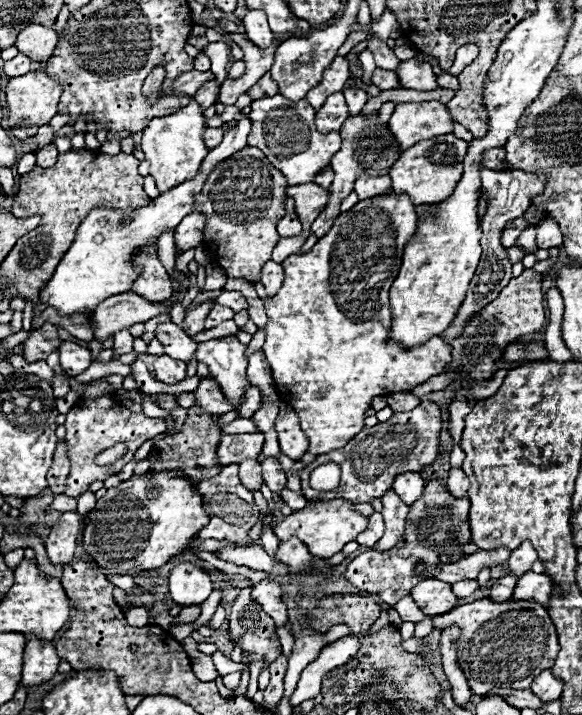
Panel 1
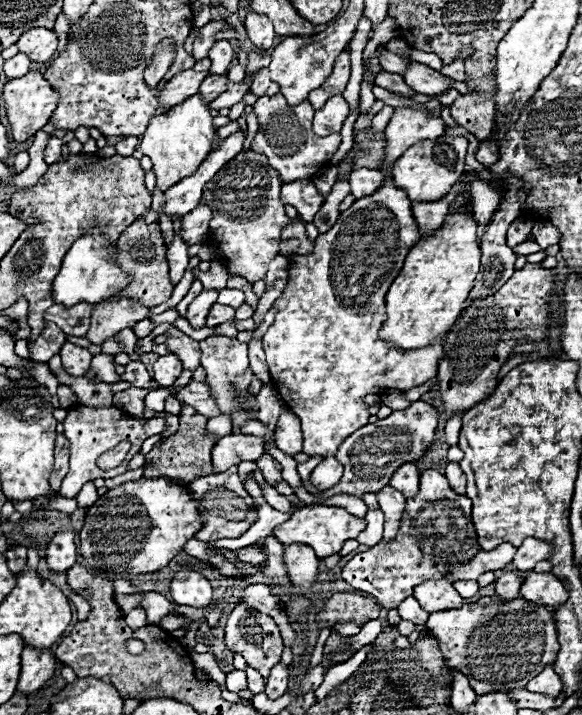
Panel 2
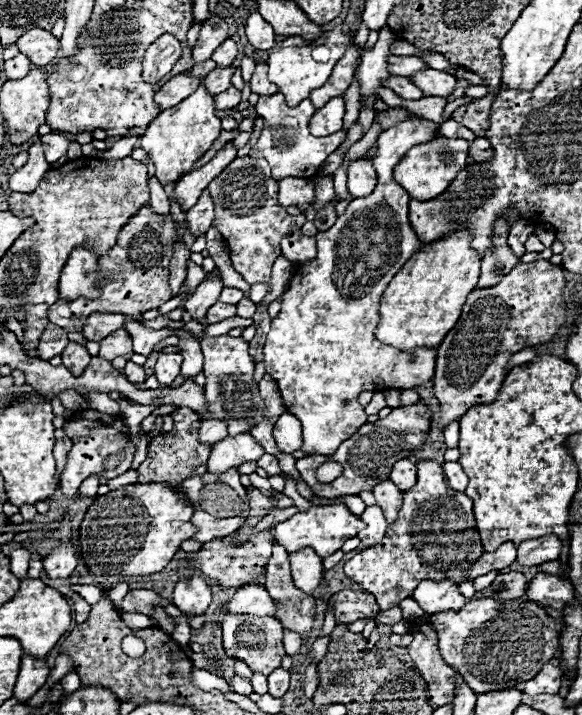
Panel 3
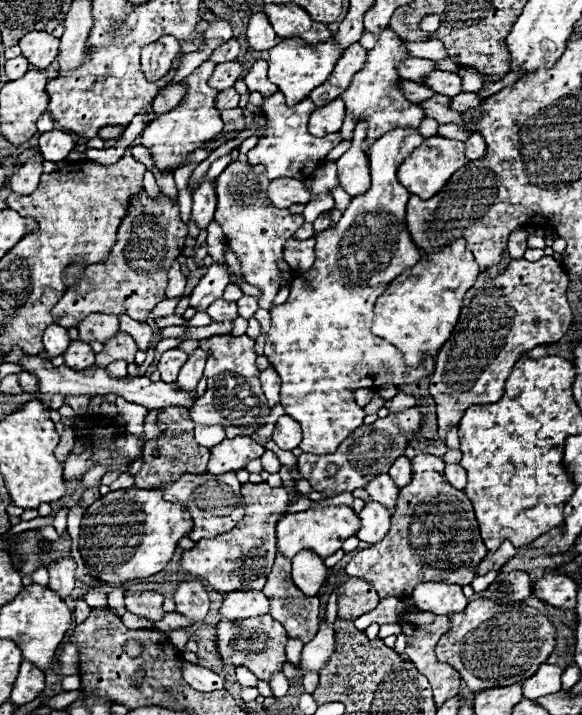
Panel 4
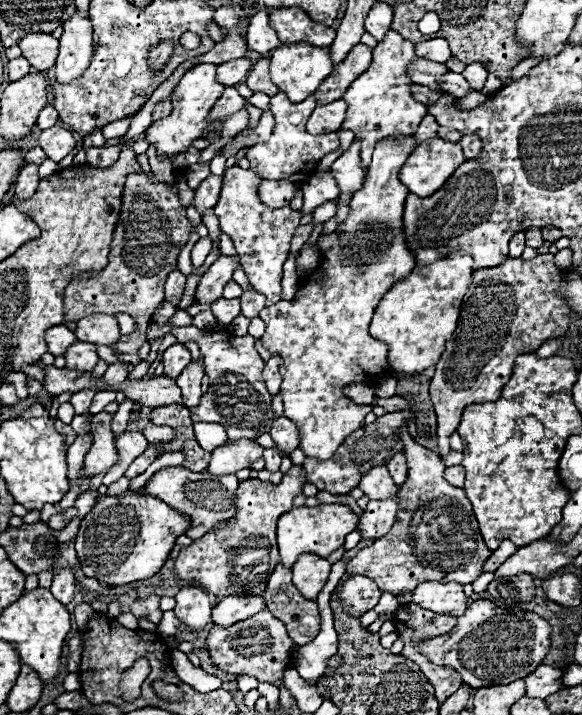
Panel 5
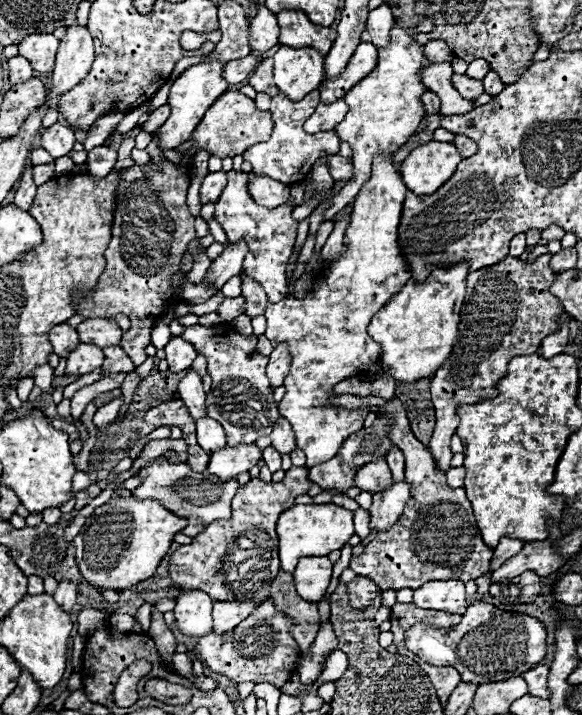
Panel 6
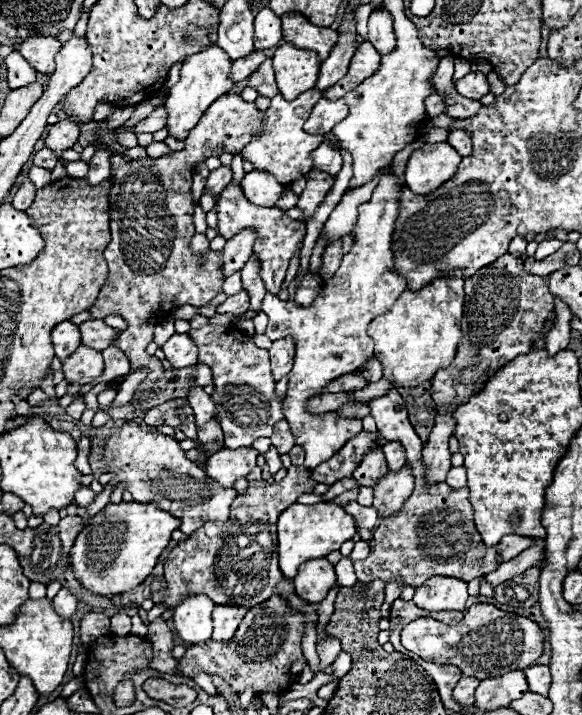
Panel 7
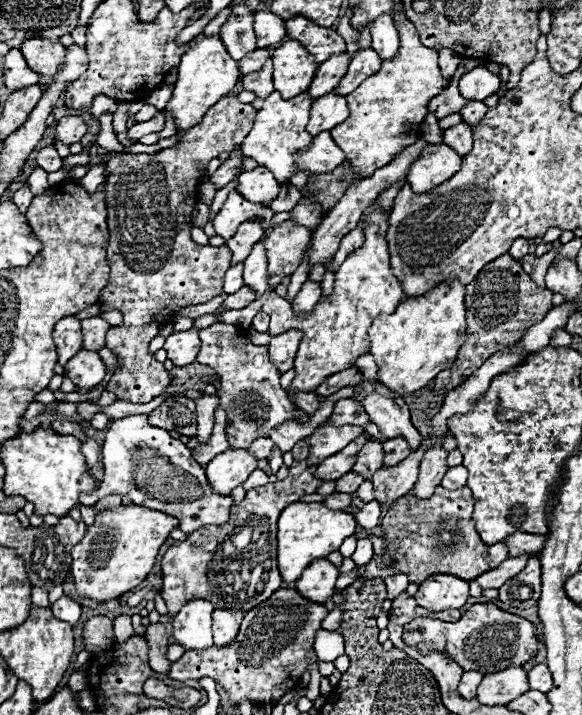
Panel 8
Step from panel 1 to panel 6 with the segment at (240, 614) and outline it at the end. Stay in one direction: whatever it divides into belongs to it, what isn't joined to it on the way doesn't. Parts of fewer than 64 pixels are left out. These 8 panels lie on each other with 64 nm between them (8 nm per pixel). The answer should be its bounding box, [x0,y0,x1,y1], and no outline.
[194,600,300,688]

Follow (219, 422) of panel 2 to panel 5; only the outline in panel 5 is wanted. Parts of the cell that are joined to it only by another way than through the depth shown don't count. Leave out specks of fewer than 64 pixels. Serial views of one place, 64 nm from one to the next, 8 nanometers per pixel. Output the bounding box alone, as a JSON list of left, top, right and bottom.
[194,422,228,452]

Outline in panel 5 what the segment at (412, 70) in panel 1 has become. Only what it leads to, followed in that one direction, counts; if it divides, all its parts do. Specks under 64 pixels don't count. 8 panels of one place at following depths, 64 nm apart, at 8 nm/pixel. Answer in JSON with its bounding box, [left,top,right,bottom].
[440,72,472,98]

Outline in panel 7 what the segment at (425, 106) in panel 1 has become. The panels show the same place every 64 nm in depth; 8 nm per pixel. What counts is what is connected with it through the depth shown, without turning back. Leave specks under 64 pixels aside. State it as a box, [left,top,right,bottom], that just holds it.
[262,168,406,470]

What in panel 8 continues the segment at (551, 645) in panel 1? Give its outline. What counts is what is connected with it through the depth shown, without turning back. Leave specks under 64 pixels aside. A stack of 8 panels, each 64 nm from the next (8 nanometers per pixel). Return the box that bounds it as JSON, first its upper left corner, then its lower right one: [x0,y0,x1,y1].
[404,604,538,676]

